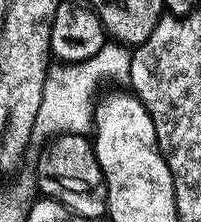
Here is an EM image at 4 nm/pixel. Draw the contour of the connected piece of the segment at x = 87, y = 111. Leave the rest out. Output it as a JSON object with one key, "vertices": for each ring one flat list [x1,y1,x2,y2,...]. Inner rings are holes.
{"vertices":[[113,41,107,42,90,59,83,63,68,63,51,66,44,81,44,97,38,114,41,126,51,127,54,133,86,133,91,130,94,114,94,89,98,79,116,78,125,80,130,73,131,52]]}

